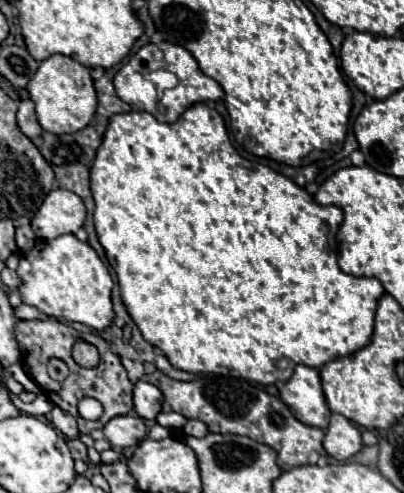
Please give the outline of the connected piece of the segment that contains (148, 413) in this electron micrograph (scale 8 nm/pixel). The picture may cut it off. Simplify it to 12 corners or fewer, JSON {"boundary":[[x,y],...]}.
{"boundary":[[134,384],[134,410],[144,420],[162,412],[162,390]]}

